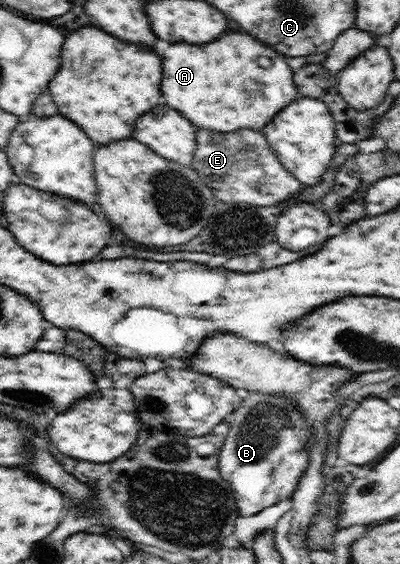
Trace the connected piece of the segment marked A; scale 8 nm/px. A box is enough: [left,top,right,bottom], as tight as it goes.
[162,30,300,132]

